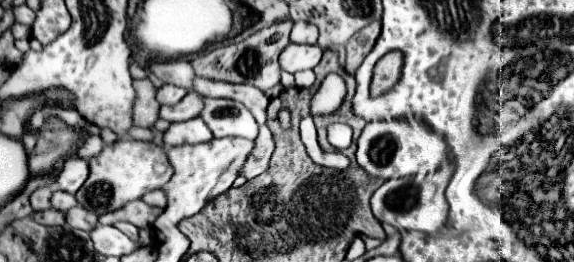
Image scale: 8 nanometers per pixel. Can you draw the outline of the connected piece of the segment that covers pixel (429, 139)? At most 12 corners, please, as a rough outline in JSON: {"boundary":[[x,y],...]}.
{"boundary":[[424,120],[368,122],[358,164],[376,178],[438,170],[446,142]]}

